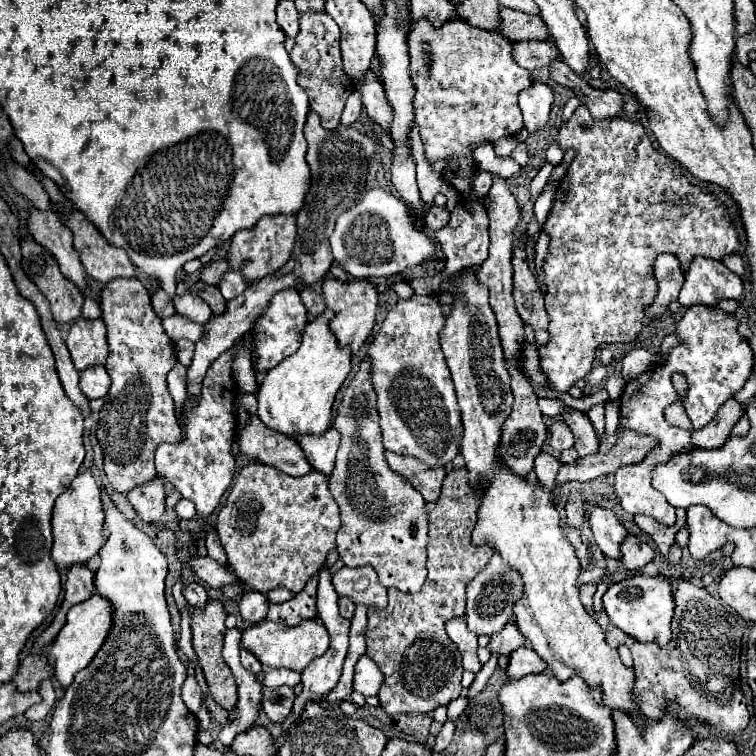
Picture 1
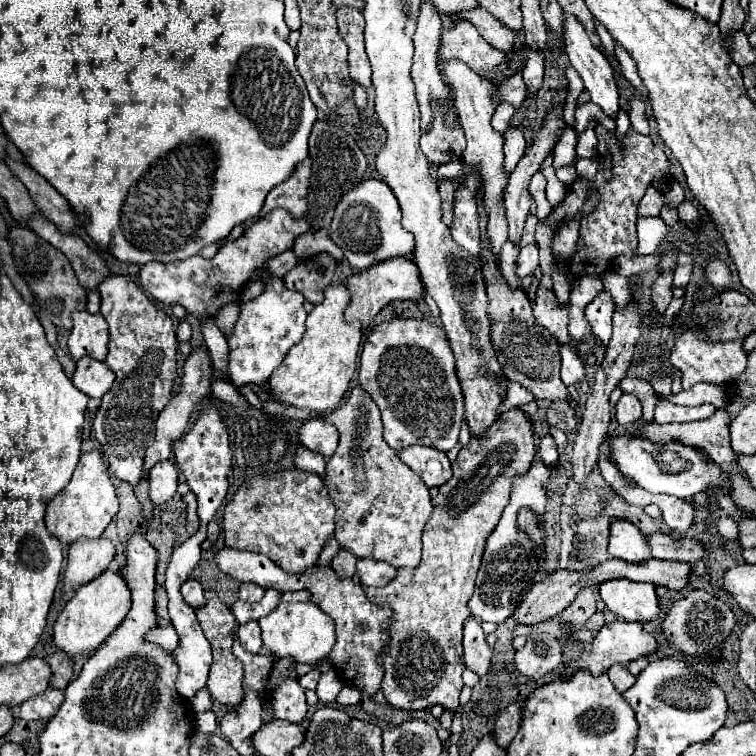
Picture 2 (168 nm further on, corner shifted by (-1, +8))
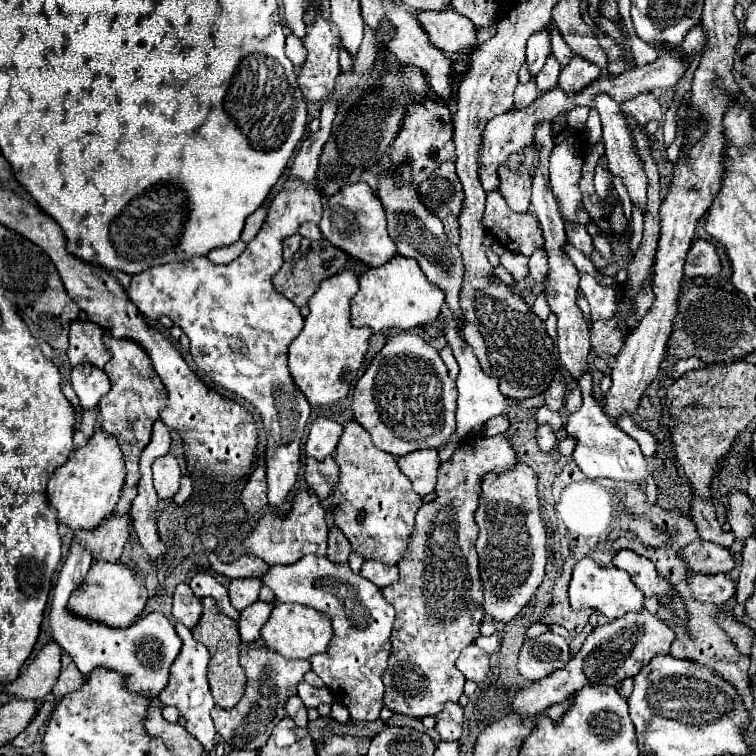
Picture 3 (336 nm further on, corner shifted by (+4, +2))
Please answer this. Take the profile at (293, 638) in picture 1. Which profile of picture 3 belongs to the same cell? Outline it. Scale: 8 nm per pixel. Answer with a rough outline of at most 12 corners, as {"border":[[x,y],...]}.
{"border":[[278,602],[262,626],[266,648],[284,658],[326,652],[330,620]]}

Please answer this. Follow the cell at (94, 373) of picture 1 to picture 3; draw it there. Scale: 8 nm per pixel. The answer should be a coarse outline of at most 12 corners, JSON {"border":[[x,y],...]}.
{"border":[[88,364],[72,368],[70,382],[84,410],[108,394],[104,370]]}

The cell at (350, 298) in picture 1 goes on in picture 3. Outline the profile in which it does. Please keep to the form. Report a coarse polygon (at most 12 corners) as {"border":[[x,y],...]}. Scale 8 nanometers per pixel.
{"border":[[412,258],[360,276],[352,326],[410,330],[436,320],[444,292]]}

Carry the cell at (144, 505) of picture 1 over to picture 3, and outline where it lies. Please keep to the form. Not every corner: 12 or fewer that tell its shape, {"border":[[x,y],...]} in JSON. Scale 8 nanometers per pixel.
{"border":[[172,454],[152,466],[160,500],[178,492],[180,466]]}

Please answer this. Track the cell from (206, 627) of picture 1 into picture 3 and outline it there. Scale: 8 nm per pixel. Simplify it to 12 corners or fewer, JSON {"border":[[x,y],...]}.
{"border":[[206,608],[192,628],[210,650],[208,682],[216,706],[230,710],[246,676],[232,618]]}

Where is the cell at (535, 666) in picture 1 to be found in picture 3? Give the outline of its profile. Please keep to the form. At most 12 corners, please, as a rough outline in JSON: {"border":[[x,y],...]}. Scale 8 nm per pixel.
{"border":[[552,632],[526,640],[518,672],[542,680],[570,660],[568,642]]}

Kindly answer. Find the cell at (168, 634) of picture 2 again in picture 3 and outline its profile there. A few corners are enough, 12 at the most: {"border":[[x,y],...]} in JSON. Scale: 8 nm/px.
{"border":[[72,542],[52,594],[54,640],[82,674],[126,674],[156,698],[182,642],[150,612],[118,630],[72,616],[92,554]]}

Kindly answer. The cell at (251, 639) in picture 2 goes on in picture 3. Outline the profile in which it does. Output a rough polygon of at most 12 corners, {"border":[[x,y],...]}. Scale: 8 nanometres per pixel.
{"border":[[262,600],[240,612],[244,646],[260,638],[272,606]]}

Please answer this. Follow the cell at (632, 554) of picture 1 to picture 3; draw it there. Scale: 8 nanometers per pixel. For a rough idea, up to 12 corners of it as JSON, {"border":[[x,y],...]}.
{"border":[[694,540],[678,552],[692,572],[734,568],[728,548]]}

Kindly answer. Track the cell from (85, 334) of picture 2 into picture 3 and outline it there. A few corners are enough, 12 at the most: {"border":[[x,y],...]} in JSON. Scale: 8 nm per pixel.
{"border":[[90,320],[70,324],[66,354],[72,366],[102,368],[110,352],[102,326]]}

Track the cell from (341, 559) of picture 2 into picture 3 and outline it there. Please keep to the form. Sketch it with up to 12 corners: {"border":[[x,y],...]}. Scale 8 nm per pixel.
{"border":[[334,526],[328,534],[328,554],[334,564],[348,564],[350,544]]}

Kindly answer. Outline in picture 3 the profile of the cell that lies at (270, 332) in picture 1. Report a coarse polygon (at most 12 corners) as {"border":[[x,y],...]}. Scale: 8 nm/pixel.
{"border":[[286,182],[246,250],[132,276],[194,364],[262,416],[270,506],[296,484],[310,404],[288,374],[300,310],[272,286],[322,218]]}

